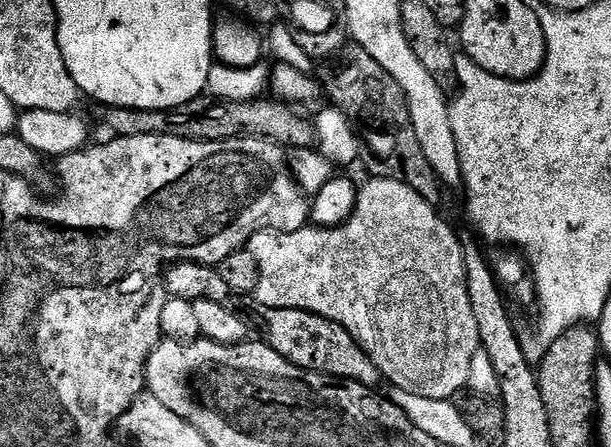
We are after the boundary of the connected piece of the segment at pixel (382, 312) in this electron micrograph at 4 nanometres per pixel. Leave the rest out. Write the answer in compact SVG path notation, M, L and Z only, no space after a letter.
M377 177L369 180L371 183L361 184L358 193L358 204L355 205L353 213L346 222L340 224L339 227L320 227L317 225L307 225L301 227L299 231L292 233L284 233L283 231L258 231L250 238L248 250L252 253L252 257L258 266L258 284L253 291L253 298L260 305L265 307L275 307L276 309L296 309L299 307L302 311L311 311L317 315L323 315L326 319L336 321L344 329L348 329L348 333L352 333L352 337L364 349L364 353L368 353L368 357L376 365L378 372L382 374L383 380L388 384L391 383L391 388L403 391L404 393L416 393L416 397L432 397L433 399L448 399L453 400L459 393L465 392L468 387L469 375L472 373L473 358L480 354L480 333L476 325L476 316L472 313L472 301L468 301L468 281L466 280L466 266L464 265L464 253L462 252L462 239L457 235L444 220L438 216L439 208L435 204L424 201L424 197L420 197L420 193L416 193L416 189L408 189L408 185L404 185L400 181L392 181L391 179L379 179Z

